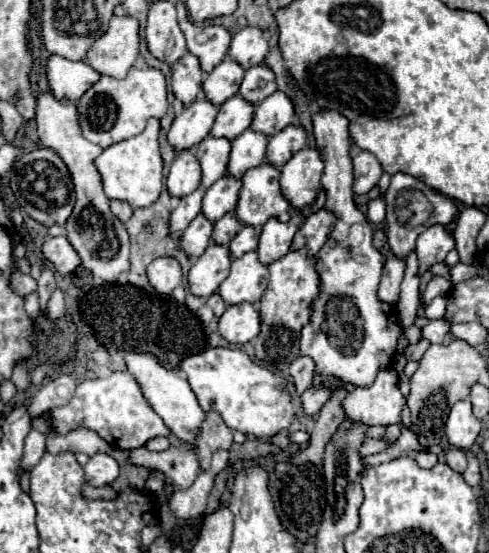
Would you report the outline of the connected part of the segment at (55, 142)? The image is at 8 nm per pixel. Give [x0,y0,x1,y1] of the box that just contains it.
[36,93,130,283]

